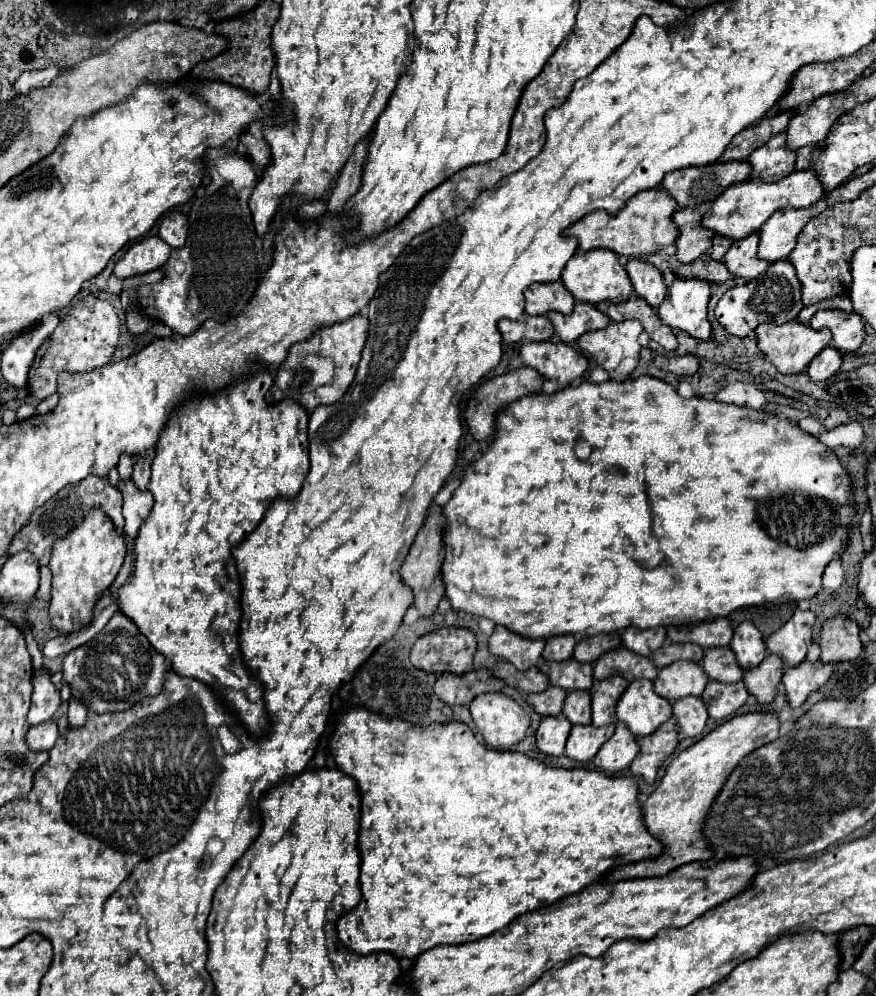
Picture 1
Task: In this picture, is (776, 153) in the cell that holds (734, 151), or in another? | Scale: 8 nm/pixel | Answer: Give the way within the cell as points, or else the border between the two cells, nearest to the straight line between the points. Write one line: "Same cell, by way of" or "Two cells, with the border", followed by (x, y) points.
Two cells, with the border (747, 160), (755, 149), (768, 143), (775, 135), (786, 132)

